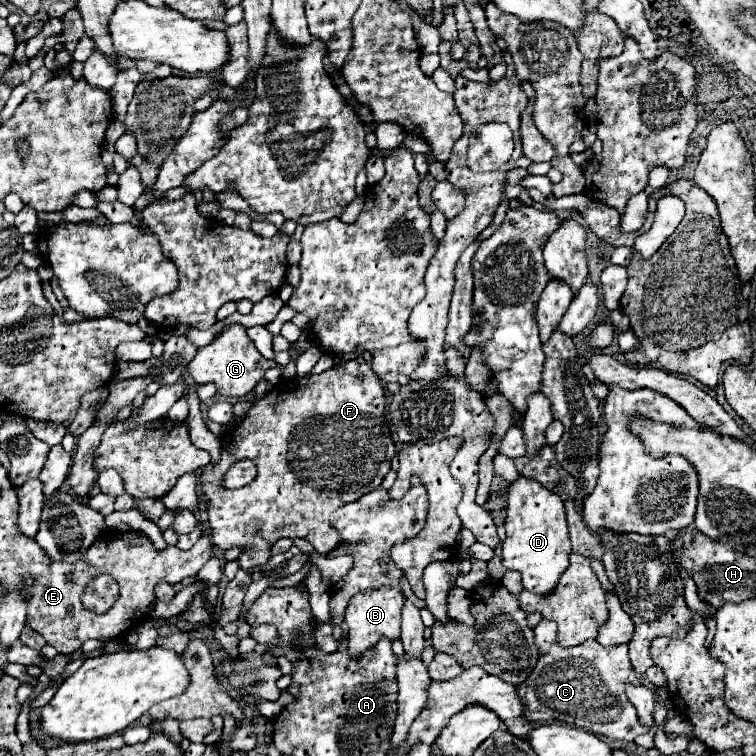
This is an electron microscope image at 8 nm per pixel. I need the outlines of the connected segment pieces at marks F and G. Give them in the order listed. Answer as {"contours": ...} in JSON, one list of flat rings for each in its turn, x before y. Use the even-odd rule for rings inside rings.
{"contours":[[[350,360,322,374,308,374,304,378,278,382,262,400,250,408,248,416,238,426,226,430,224,436,220,436,222,442,232,444,236,450,232,454,222,450,218,462,210,462,200,470,202,498,208,512,212,542,222,550,234,546,240,548,242,556,238,558,238,566,242,570,264,566,272,556,272,544,276,544,280,538,304,538,320,554,334,550,340,542,340,536,328,522,330,514,340,506,358,500,362,494,378,488,390,470,392,456,396,454,390,430,386,428,384,412,384,388,380,378,372,372,370,362],[240,458,250,458,256,462,256,480,236,490,220,488,226,470]],[[234,324,228,330,224,330,212,344,198,350,196,358,188,364,188,374,192,376,192,380,196,384,208,384,208,382,216,384,218,394,222,394,222,396,242,398,250,390,254,390,258,386,260,378,264,376,264,372,274,366,276,366,276,362,272,362,272,360,262,362,262,354,256,350,254,342,246,336,246,330,238,324]]]}

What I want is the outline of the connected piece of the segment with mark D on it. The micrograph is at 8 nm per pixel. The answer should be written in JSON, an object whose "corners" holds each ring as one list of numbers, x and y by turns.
{"corners":[[520,476,508,492,506,540,502,544,502,564,506,570,522,574,522,586,534,594,552,594,560,576,568,568,572,542,564,512,564,500,538,482]]}

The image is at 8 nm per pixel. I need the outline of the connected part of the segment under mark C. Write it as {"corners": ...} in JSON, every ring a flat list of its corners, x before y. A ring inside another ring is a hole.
{"corners":[[542,620,534,628,534,634,536,634,536,648,540,650,540,658,538,658,536,670,532,670,532,674,528,676,528,682,522,682,518,686,518,694,524,702,524,718,532,722,562,722,562,724,588,730,598,736,608,736,612,740,628,740,628,742,634,740,638,734,648,732,646,728,640,726,636,708,632,706,632,702,626,698,626,692,624,692,626,684,634,684,634,686,648,684,644,676,638,678,638,674,634,672,628,658,628,646,604,648,596,640,588,640,588,642,582,642,580,646,560,648,556,646,556,624,548,620]]}

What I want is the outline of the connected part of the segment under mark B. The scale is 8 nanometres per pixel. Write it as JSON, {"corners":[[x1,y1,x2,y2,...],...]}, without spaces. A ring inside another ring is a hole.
{"corners":[[380,588,368,594,356,594,346,610,346,626,348,626,348,654,354,660,360,660,370,648,376,646,380,638,390,642,400,638,400,614,404,606,404,596,396,588]]}

